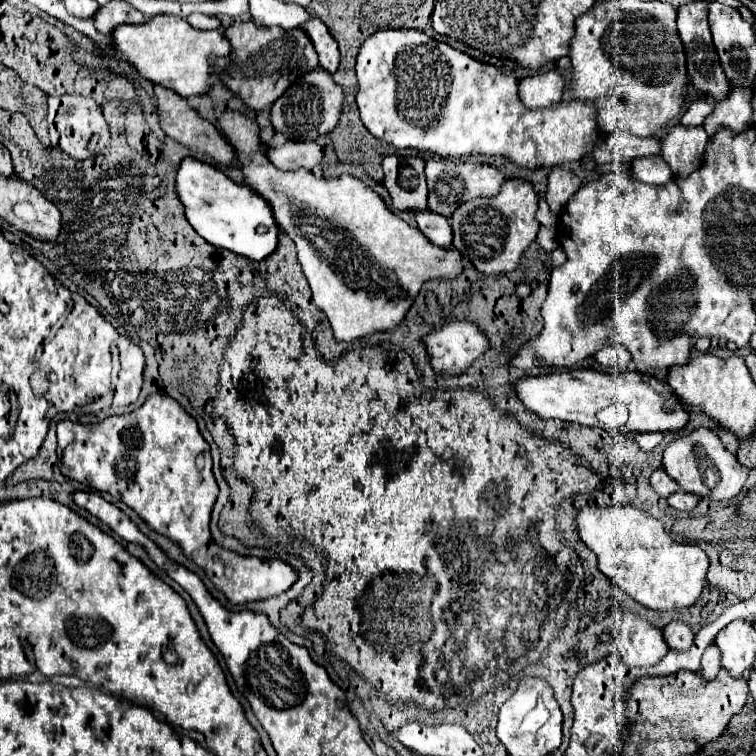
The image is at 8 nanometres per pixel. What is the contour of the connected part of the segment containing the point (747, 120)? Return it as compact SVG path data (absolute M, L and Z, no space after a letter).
M734 88L730 96L722 102L716 102L714 112L706 118L704 130L708 136L716 136L718 130L730 128L744 132L752 126L752 90L750 88Z

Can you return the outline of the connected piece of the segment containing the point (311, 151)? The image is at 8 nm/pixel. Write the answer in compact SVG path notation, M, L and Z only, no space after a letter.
M286 142L282 146L268 148L266 154L268 154L268 160L280 170L298 170L298 168L314 170L324 156L322 148L316 142L312 144Z

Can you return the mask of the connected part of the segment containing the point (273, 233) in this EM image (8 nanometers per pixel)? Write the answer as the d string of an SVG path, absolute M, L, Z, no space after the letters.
M184 158L176 174L176 184L188 222L206 242L258 262L274 254L278 248L280 230L268 200L264 200L258 192L248 186L234 184L218 168L194 158Z

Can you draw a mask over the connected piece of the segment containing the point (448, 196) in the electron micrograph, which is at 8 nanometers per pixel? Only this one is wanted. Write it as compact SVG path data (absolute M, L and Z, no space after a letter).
M432 156L426 160L426 180L428 180L428 210L450 218L460 204L472 198L496 196L502 184L508 180L508 176L490 164L472 164L472 162L456 164L454 160Z

